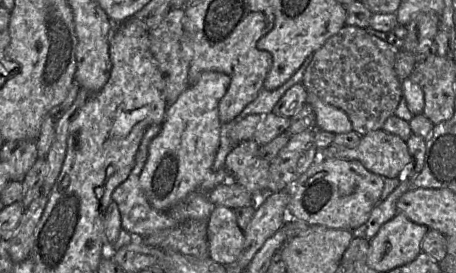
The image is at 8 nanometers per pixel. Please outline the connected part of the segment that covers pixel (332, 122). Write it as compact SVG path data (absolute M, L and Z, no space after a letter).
M307 93L309 103L316 115L316 128L335 134L347 133L353 130L352 122L346 112L322 101L317 95Z

